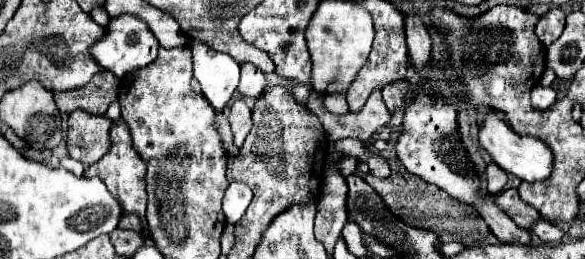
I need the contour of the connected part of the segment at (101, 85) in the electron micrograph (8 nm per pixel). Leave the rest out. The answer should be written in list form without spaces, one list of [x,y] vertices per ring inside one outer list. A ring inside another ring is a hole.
[[[108,70],[96,74],[82,88],[74,88],[74,90],[54,94],[60,112],[70,114],[70,112],[82,108],[82,110],[92,112],[96,116],[104,116],[106,108],[110,106],[110,102],[116,96],[118,96],[118,78]]]

